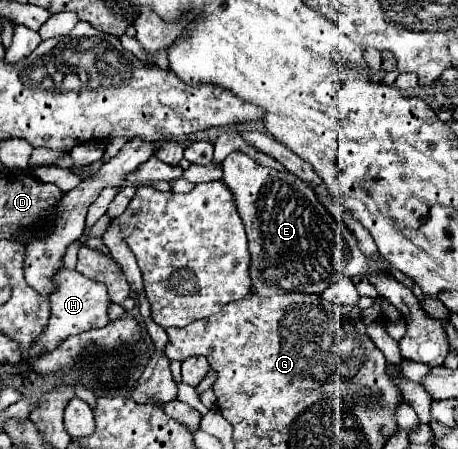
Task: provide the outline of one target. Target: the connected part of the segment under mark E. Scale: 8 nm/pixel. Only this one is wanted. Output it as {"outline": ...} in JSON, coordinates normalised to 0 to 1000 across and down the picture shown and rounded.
{"outline":[[[533,341],[498,345],[485,372],[485,399],[507,425],[541,523],[550,657],[594,661],[638,648],[699,657],[742,617],[799,612],[795,563],[786,563],[777,528],[716,474],[659,399],[638,385],[581,376]]]}

